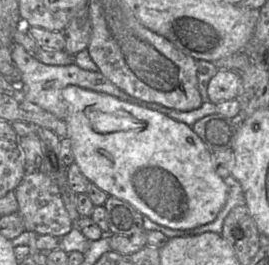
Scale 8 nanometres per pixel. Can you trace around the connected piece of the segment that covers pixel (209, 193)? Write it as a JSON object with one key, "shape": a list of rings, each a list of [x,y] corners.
{"shape":[[[76,85],[63,88],[61,96],[68,105],[65,120],[74,162],[91,183],[170,229],[192,229],[214,221],[226,202],[227,186],[213,168],[211,152],[191,126],[158,111]]]}

